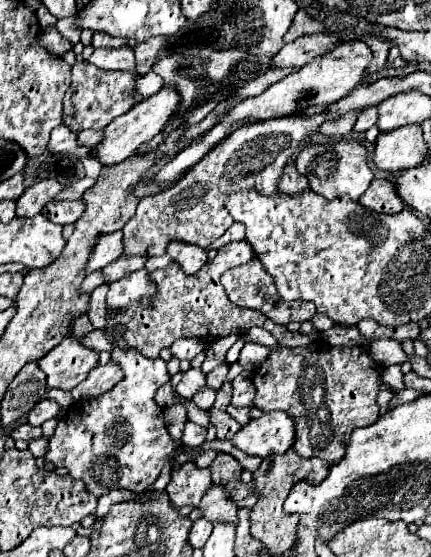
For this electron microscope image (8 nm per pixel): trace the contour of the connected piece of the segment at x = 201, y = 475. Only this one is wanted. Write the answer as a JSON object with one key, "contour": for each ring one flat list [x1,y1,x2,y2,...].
{"contour":[[187,462,171,472,171,482,165,490,175,506,199,506,211,486,211,470,199,468,195,462]]}

